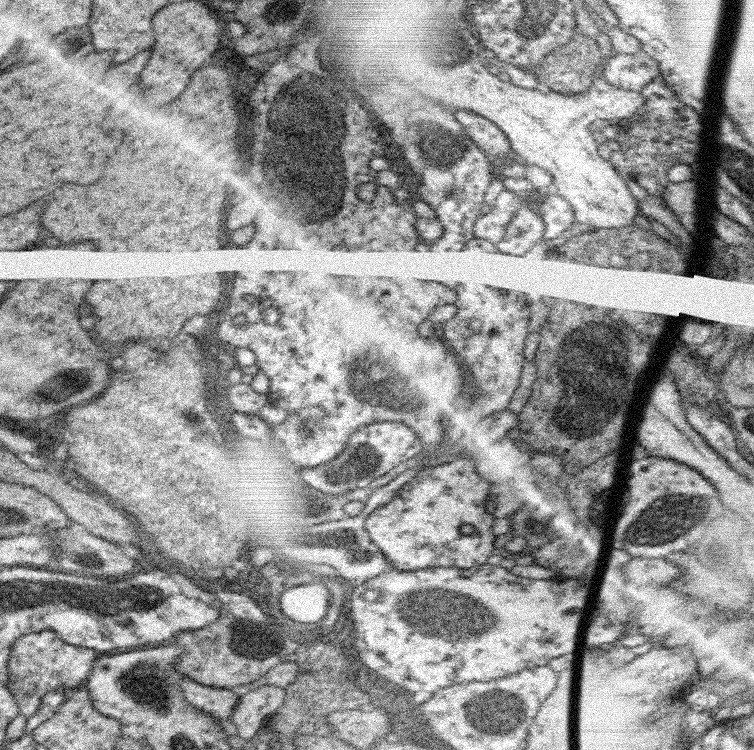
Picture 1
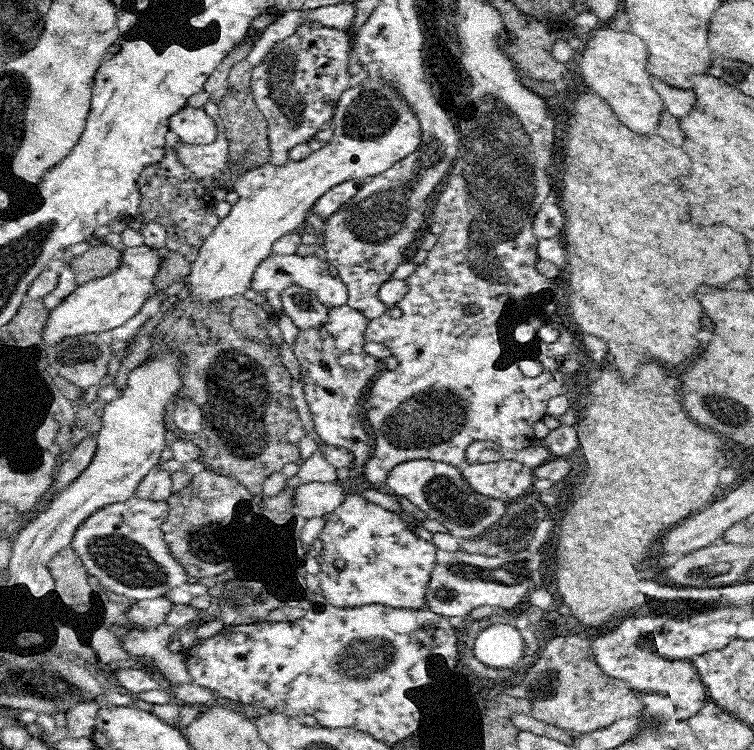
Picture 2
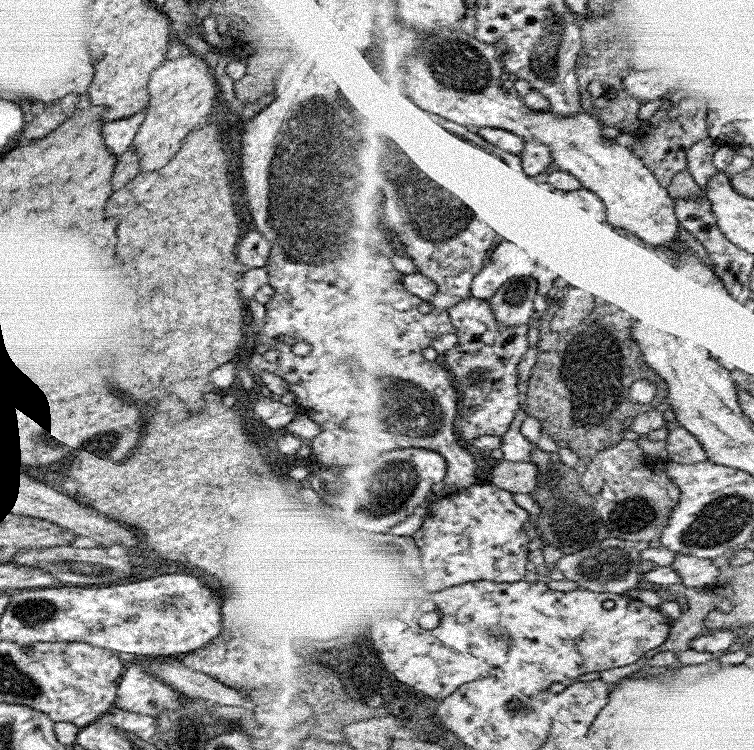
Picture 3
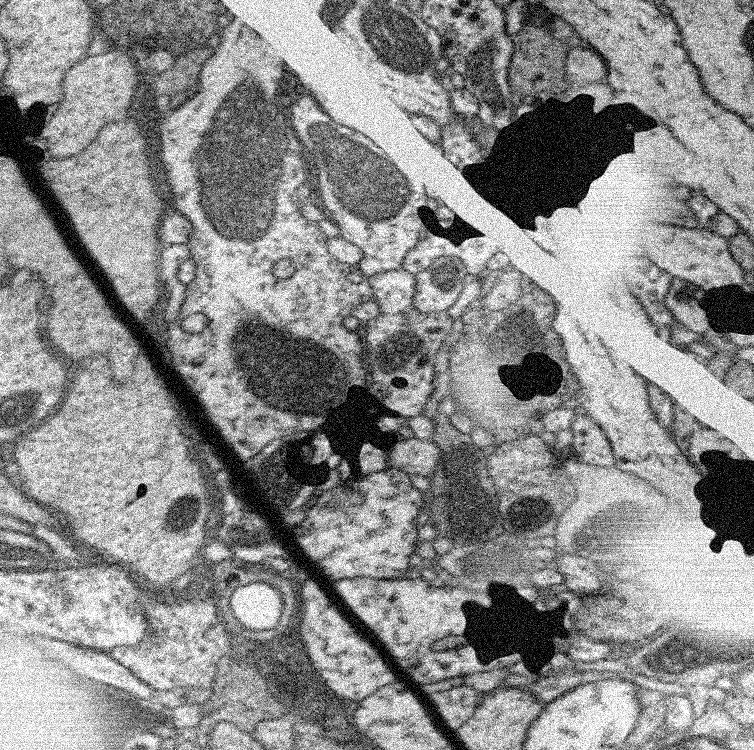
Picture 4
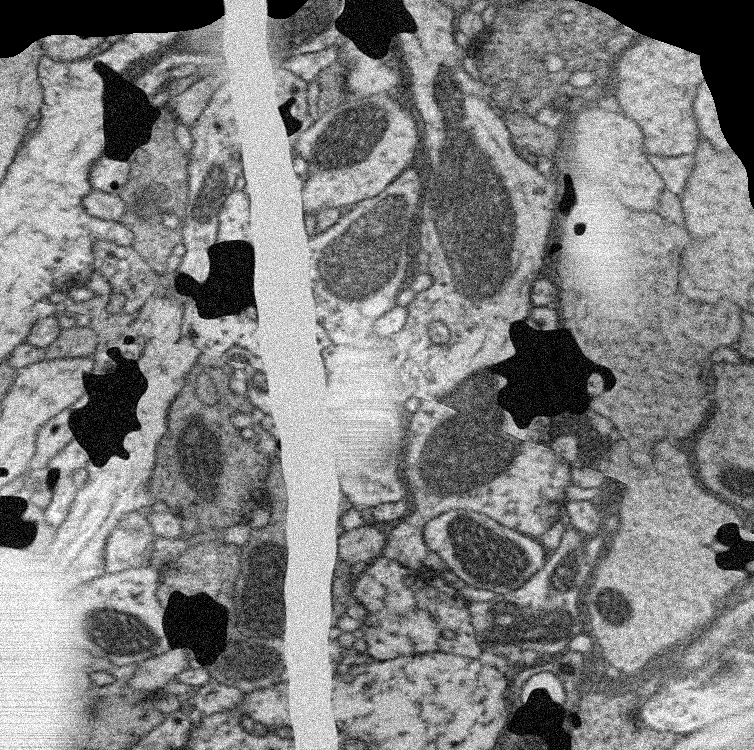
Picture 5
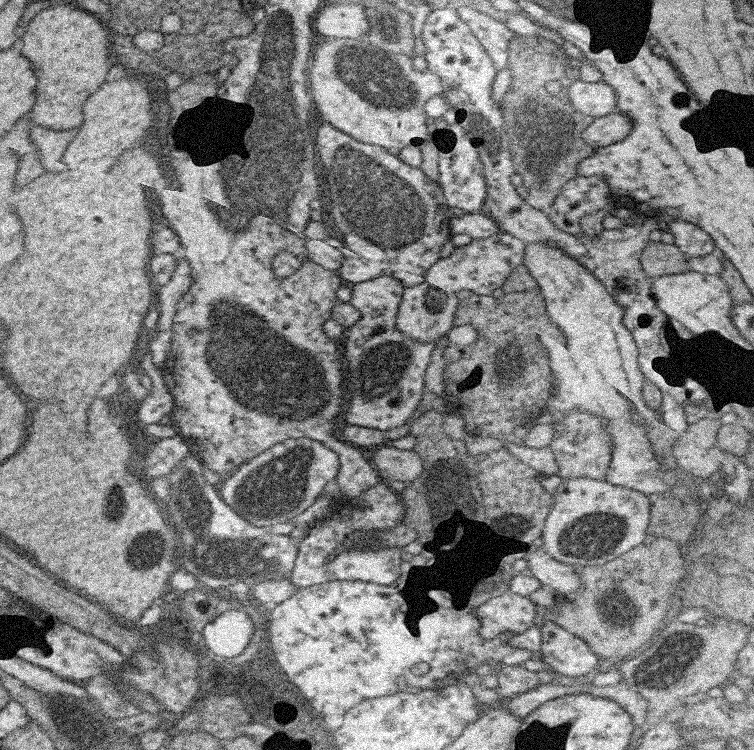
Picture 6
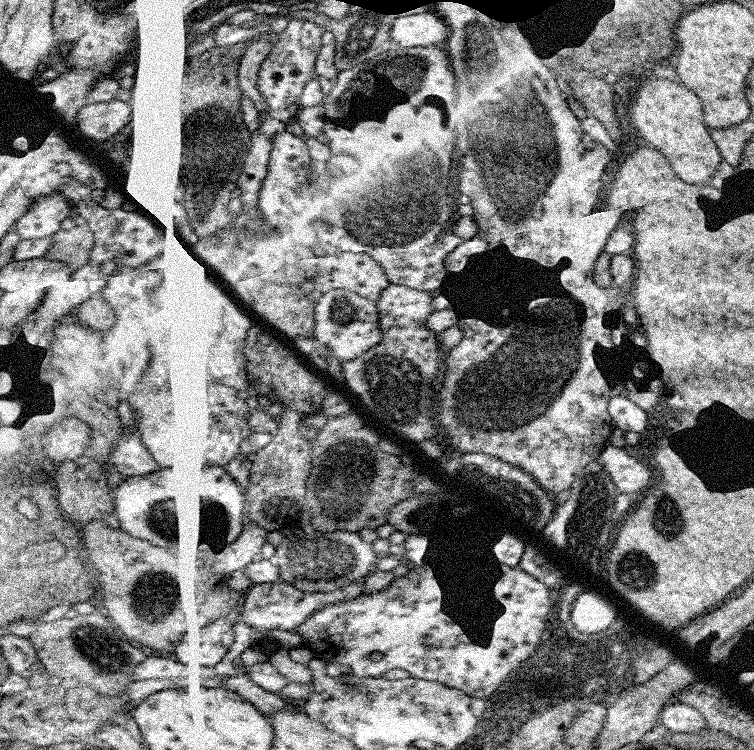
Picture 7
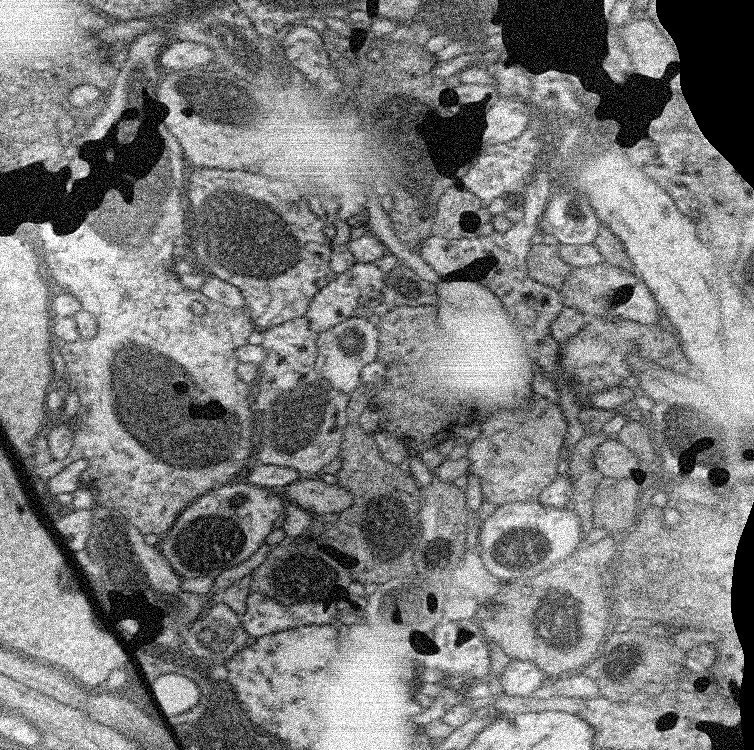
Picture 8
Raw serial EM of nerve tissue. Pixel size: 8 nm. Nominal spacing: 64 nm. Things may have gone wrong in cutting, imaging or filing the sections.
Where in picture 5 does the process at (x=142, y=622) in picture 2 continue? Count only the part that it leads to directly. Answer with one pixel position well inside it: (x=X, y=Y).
(x=153, y=674)

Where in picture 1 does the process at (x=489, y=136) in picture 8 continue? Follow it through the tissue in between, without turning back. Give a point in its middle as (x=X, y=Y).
(x=545, y=129)

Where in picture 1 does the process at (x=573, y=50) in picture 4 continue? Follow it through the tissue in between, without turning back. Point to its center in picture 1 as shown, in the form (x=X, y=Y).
(x=628, y=72)

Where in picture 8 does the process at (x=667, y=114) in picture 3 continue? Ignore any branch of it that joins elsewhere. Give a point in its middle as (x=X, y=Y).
(x=454, y=203)

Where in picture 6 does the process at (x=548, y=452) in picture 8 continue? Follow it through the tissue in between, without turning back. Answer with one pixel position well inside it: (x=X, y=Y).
(x=581, y=447)

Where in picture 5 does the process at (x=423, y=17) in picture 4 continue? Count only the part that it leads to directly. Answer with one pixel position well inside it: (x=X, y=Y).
(x=223, y=138)

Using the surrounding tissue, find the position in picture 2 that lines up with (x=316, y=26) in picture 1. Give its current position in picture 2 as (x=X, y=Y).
(x=477, y=56)

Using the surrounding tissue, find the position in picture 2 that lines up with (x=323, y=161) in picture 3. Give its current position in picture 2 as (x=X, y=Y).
(x=482, y=144)

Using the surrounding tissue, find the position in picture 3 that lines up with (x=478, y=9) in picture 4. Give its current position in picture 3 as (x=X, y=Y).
(x=535, y=12)

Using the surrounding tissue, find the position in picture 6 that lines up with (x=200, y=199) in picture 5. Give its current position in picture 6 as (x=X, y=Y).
(x=495, y=134)

